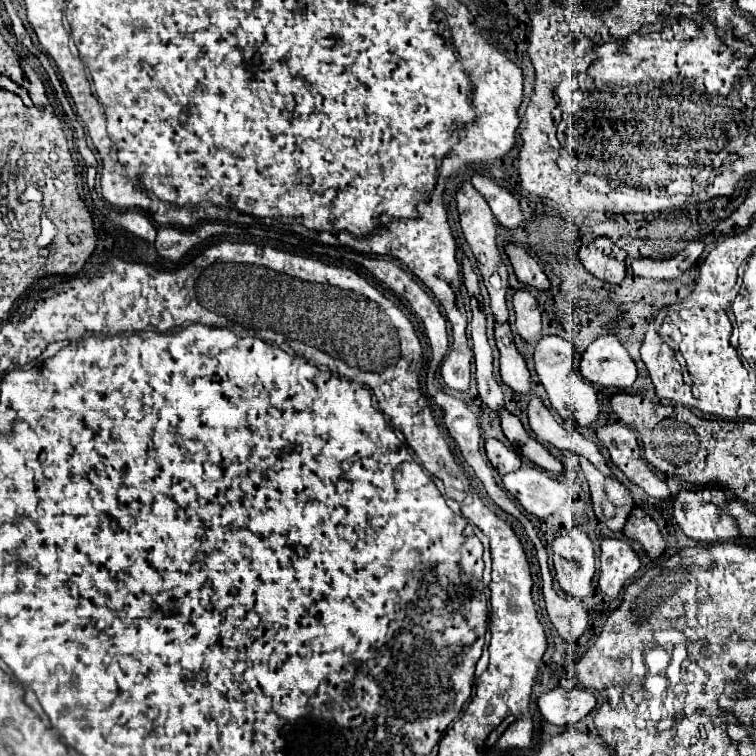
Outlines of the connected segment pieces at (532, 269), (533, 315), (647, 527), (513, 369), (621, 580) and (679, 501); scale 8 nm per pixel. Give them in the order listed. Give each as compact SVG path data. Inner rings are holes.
M506 244L504 250L506 250L506 254L508 254L520 282L524 282L528 286L534 286L538 290L548 290L550 280L542 272L540 264L524 248L520 248L516 244Z
M516 290L512 302L514 302L514 312L516 312L518 334L526 342L536 344L542 336L542 316L540 316L536 298L528 290Z
M634 506L634 510L630 512L628 522L624 524L622 532L630 536L632 540L638 540L650 558L658 558L666 548L658 524L638 506Z
M494 322L494 336L496 336L496 346L500 350L500 374L502 380L518 394L528 394L530 392L530 372L526 368L524 358L516 350L514 338L510 324L504 322Z
M602 538L600 548L600 588L606 596L618 598L626 582L640 570L640 558L628 542L618 538Z
M704 486L698 490L682 490L674 496L674 520L678 522L678 526L684 530L686 536L690 536L696 542L708 542L708 544L716 544L716 542L724 542L724 540L732 540L738 536L738 530L732 522L732 516L726 514L726 518L722 518L718 506L724 506L724 492L720 486Z

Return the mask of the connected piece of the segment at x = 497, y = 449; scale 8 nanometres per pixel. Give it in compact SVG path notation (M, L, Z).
M486 440L484 448L486 448L488 460L490 460L492 466L498 470L500 476L508 474L510 470L520 468L520 464L522 464L522 462L520 462L520 456L518 456L514 450L510 450L508 446L504 446L500 440Z

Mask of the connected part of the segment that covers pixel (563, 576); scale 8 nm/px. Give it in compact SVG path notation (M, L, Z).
M574 528L558 536L552 544L552 562L560 586L576 598L586 598L592 590L594 548L586 532Z

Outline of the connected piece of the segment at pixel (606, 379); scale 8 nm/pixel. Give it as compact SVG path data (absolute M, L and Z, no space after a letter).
M604 334L582 354L582 376L598 386L630 388L638 376L628 350L614 334Z

